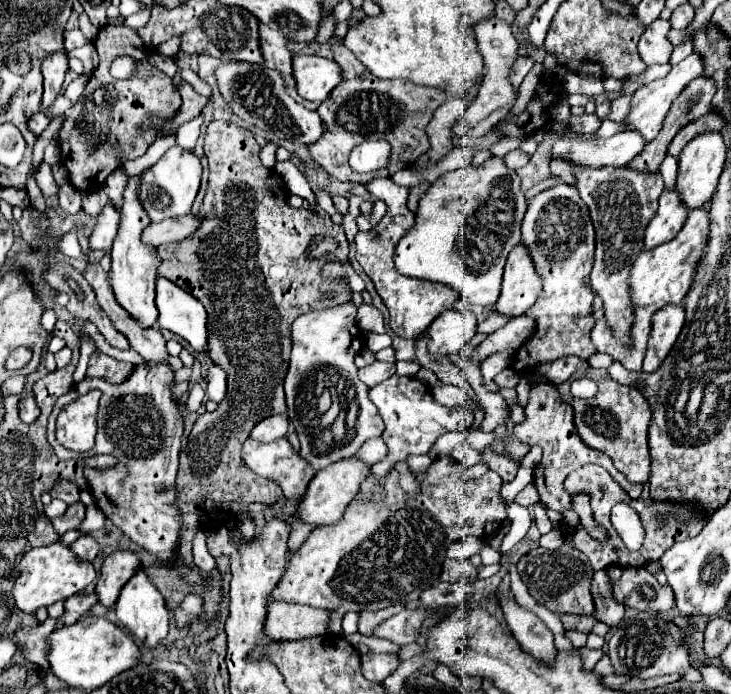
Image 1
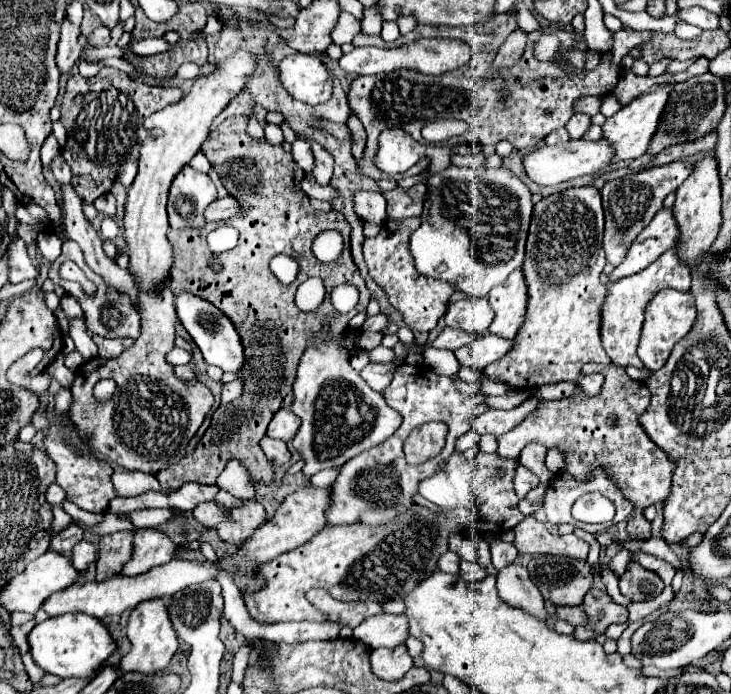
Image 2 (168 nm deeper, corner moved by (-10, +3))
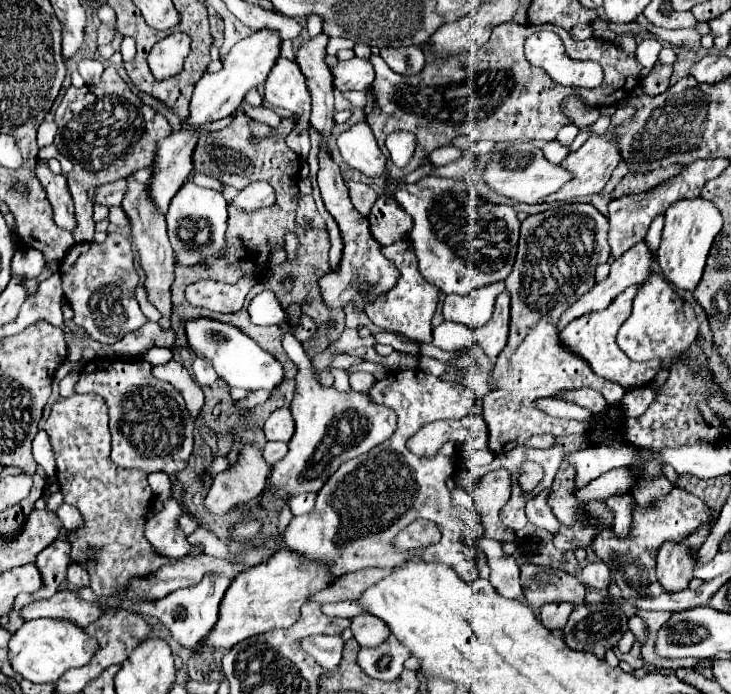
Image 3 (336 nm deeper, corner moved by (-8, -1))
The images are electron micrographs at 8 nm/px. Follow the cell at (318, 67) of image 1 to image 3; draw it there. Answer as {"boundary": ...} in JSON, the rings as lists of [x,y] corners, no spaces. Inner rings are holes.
{"boundary":[[[281,57],[275,63],[265,83],[263,101],[299,115],[297,123],[299,123],[299,131],[303,131],[301,125],[307,125],[309,121],[311,103],[309,103],[309,91],[305,85],[305,77],[301,77],[299,65],[295,61]]]}

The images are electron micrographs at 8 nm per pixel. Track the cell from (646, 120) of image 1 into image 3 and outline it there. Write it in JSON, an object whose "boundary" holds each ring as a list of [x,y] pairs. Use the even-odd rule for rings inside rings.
{"boundary":[[[591,135],[587,139],[587,143],[577,151],[577,153],[571,153],[567,155],[559,165],[563,169],[567,169],[569,173],[573,173],[571,181],[567,181],[557,193],[541,199],[539,203],[551,203],[551,201],[569,201],[569,199],[575,199],[575,197],[585,197],[585,195],[593,195],[593,193],[599,193],[605,183],[609,181],[613,169],[617,167],[617,163],[621,161],[621,155],[617,153],[617,147],[613,143],[609,143],[603,135]]]}

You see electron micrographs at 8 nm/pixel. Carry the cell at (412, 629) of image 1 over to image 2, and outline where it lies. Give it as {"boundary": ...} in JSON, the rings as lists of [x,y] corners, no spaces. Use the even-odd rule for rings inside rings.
{"boundary":[[[381,613],[375,617],[367,617],[367,621],[357,625],[353,629],[353,637],[369,645],[371,649],[397,647],[409,637],[409,621],[405,615]]]}

